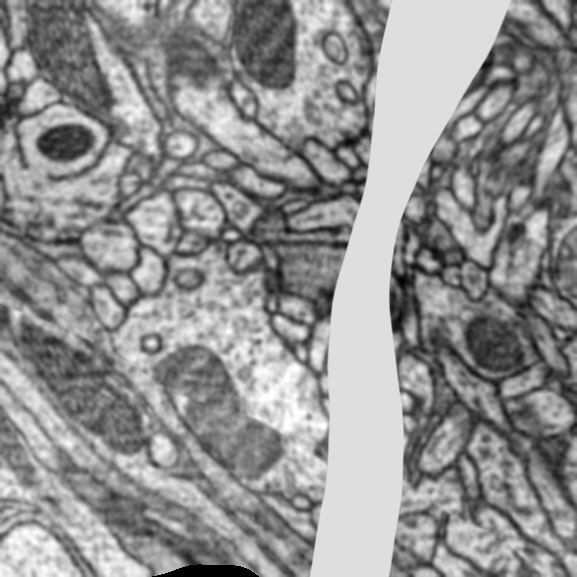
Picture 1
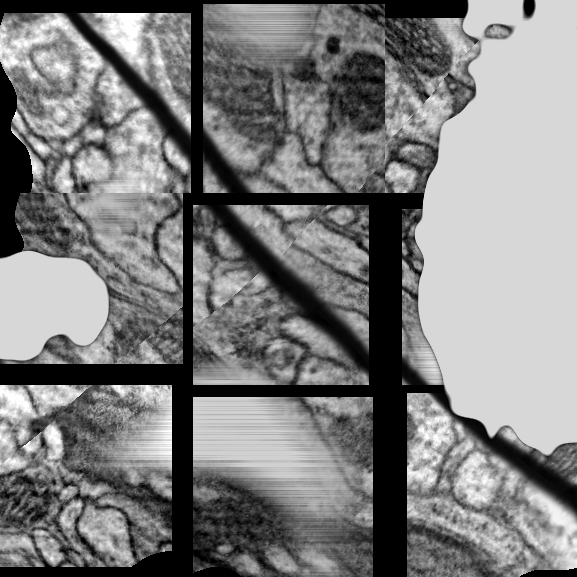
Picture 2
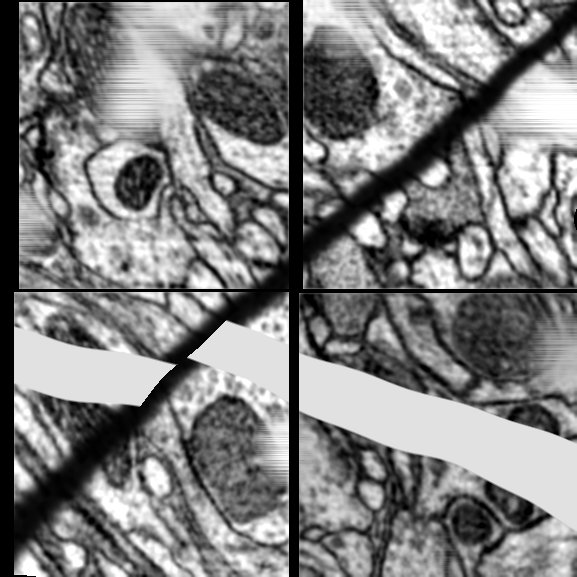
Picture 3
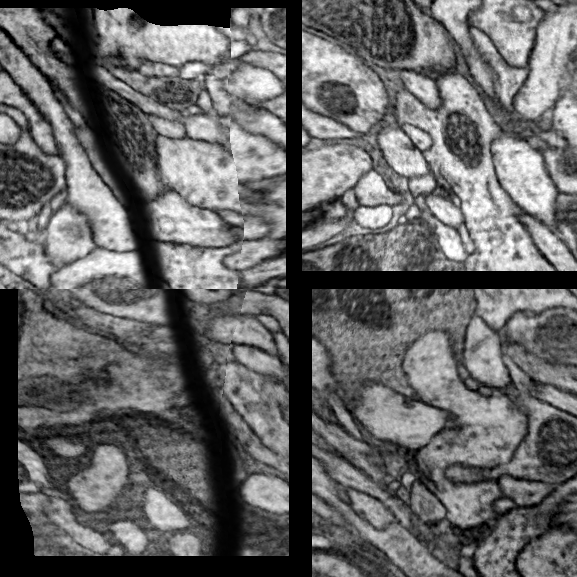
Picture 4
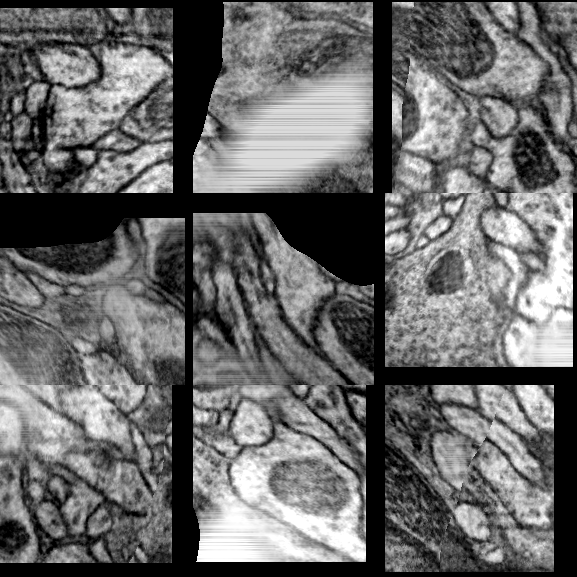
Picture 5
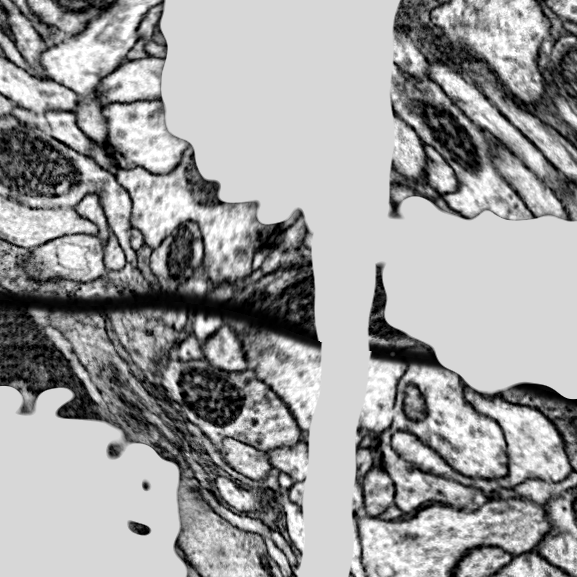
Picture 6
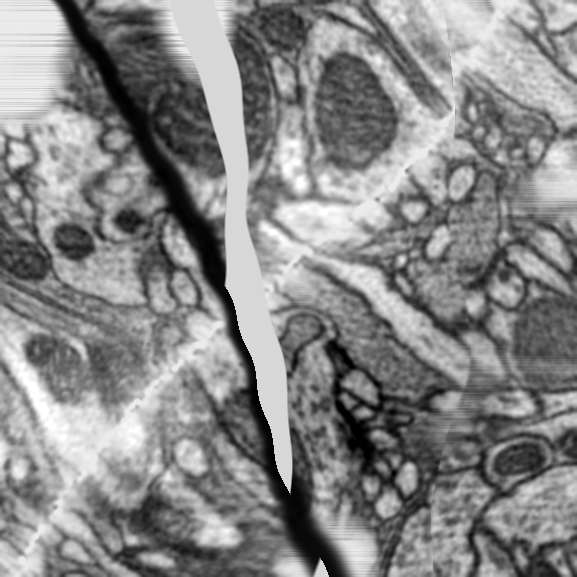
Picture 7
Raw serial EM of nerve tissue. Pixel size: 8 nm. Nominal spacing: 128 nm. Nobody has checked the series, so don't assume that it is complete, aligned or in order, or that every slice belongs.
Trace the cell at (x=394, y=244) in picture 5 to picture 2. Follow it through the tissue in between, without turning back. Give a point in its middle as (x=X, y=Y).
(x=341, y=216)

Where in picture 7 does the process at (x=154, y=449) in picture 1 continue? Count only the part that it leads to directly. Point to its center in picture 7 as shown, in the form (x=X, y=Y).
(x=190, y=455)

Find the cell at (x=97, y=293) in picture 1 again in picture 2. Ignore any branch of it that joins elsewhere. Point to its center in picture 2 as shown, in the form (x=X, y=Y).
(x=284, y=355)

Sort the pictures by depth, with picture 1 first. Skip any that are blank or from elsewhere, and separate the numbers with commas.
1, 3, 7, 2, 5, 4, 6

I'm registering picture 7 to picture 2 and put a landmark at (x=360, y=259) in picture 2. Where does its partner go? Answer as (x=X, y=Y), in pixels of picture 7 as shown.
(x=374, y=278)

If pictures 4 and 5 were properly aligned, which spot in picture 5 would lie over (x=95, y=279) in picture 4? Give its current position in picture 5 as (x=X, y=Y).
(x=293, y=460)

